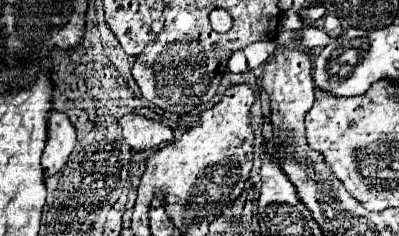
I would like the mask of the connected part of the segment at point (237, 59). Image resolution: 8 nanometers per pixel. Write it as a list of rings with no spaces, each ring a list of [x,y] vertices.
[[[238,50],[238,52],[232,54],[232,58],[228,60],[228,70],[230,72],[238,72],[238,74],[244,74],[244,72],[250,70],[248,64],[246,64],[246,58],[244,58],[244,52],[242,50]]]

